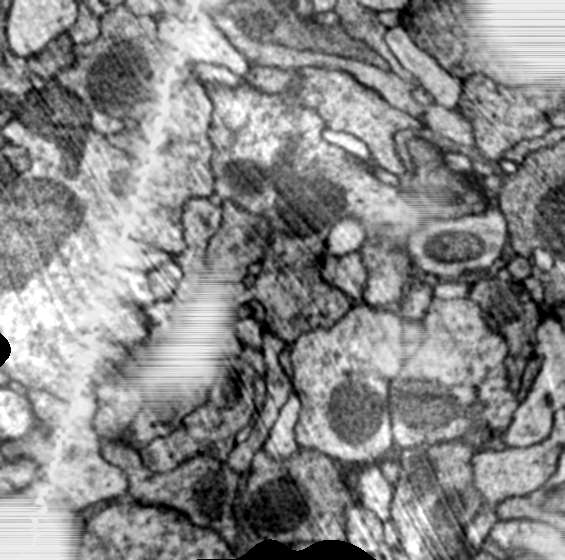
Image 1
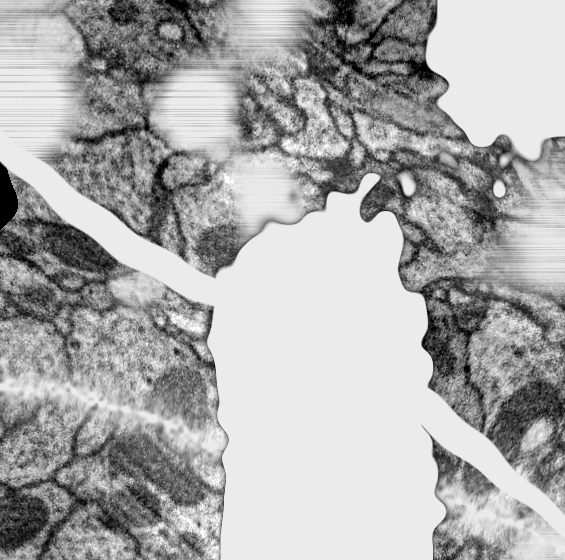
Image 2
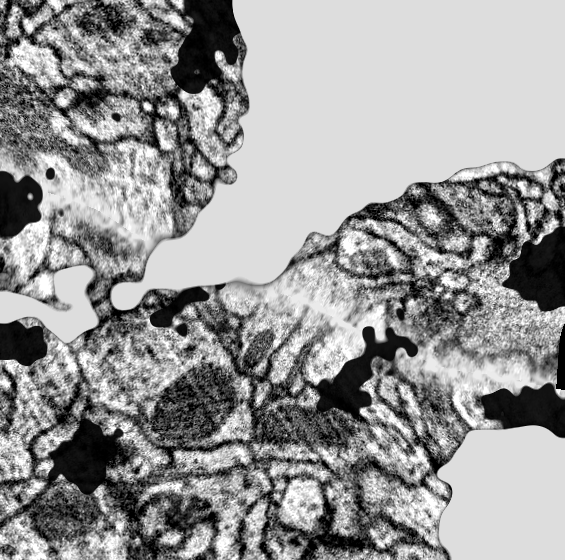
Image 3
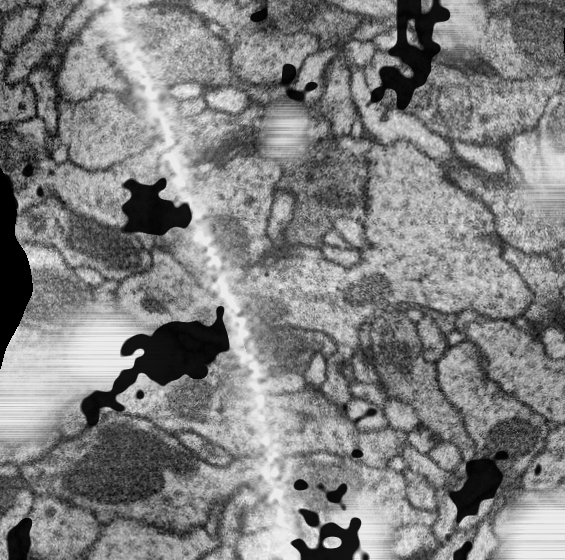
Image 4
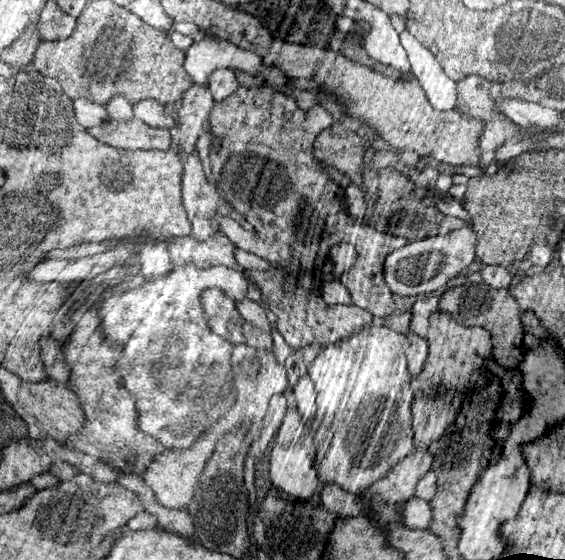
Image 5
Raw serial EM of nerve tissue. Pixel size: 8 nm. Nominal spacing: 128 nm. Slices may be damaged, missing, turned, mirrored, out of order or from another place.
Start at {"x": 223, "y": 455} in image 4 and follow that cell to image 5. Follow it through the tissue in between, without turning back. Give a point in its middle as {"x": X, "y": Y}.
{"x": 29, "y": 557}

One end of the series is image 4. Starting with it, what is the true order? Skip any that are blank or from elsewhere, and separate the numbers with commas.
4, 2, 3, 5, 1

